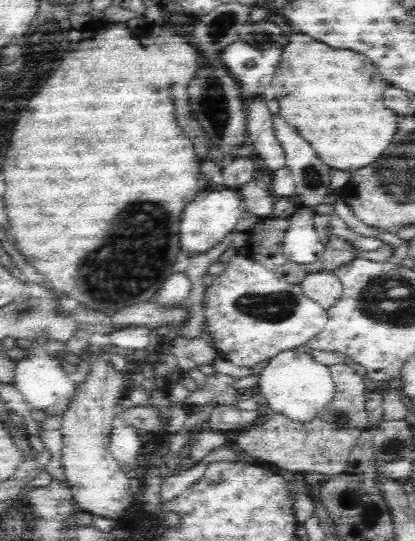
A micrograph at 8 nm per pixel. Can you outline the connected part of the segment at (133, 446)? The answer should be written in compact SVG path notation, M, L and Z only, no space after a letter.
M112 420L112 430L108 450L118 462L127 462L133 466L137 453L144 449L139 441L138 431L130 426L123 426L121 420Z

